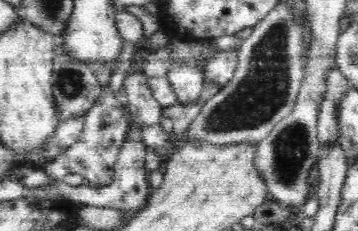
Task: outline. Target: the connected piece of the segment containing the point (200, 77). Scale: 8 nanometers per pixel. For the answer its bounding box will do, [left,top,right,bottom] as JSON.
[166,66,204,105]

